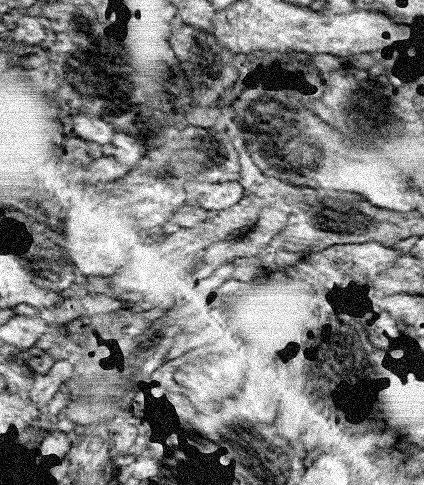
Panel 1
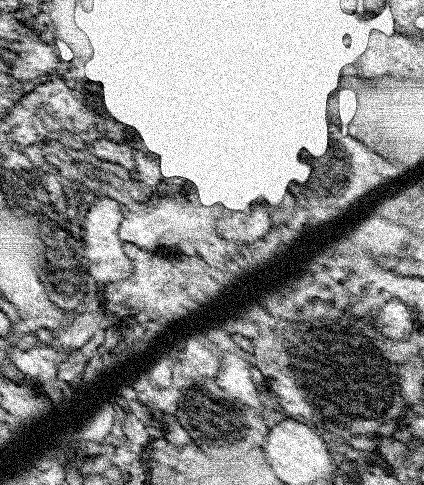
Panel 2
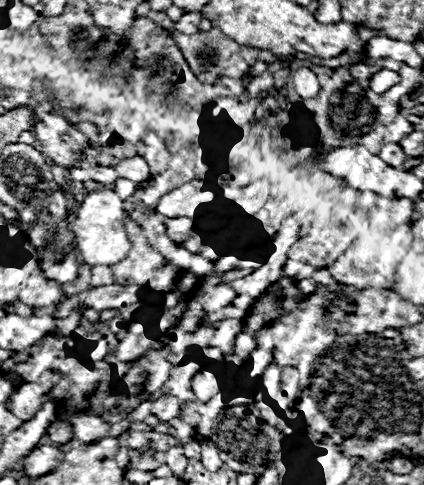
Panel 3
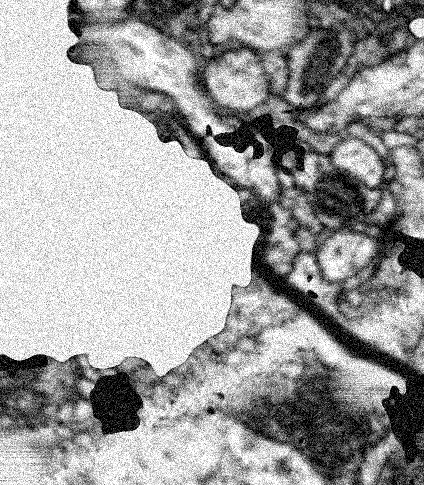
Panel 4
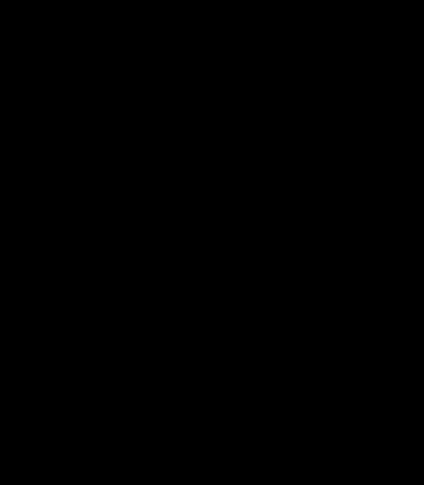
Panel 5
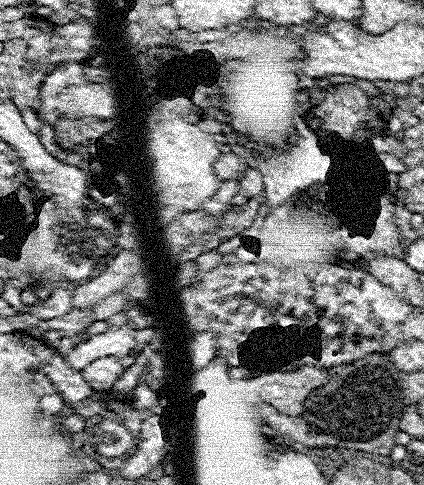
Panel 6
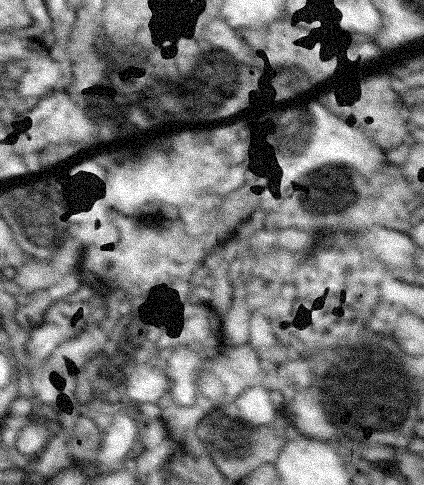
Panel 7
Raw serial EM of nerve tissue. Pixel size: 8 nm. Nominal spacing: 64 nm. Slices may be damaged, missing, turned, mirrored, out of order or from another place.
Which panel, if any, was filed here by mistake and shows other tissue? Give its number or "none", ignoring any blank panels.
4

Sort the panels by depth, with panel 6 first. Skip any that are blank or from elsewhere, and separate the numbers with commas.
6, 7, 2, 1, 3

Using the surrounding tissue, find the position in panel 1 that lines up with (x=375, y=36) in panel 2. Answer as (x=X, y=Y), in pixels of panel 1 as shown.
(x=354, y=15)

